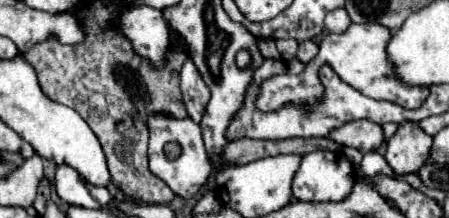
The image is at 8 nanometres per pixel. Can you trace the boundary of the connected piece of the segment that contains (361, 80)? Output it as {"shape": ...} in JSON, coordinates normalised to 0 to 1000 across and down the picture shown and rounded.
{"shape":[[[784,106],[766,151],[731,151],[726,170],[717,170],[713,234],[682,298],[682,326],[704,335],[722,294],[735,298],[744,317],[744,335],[775,381],[780,399],[797,408],[806,436],[829,445],[829,454],[860,454],[860,463],[878,463],[904,500],[931,500],[949,445],[953,445],[953,408],[949,399],[900,399],[878,344],[873,344],[873,307],[860,280],[855,252],[855,216],[869,179],[869,133],[846,124],[842,106]]]}

